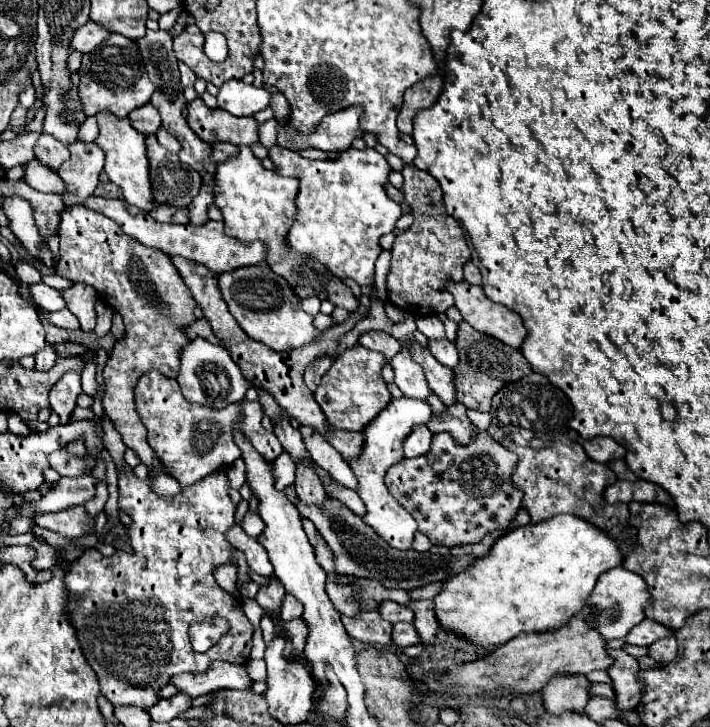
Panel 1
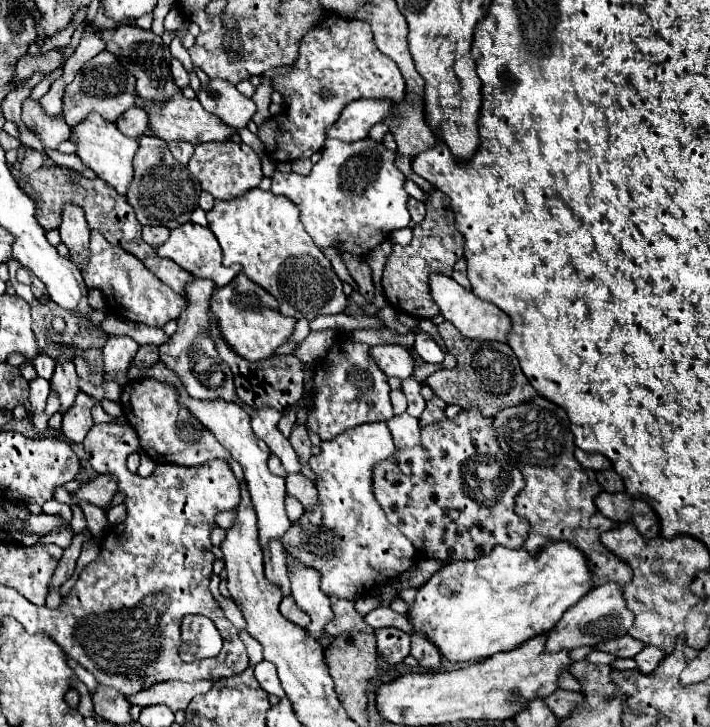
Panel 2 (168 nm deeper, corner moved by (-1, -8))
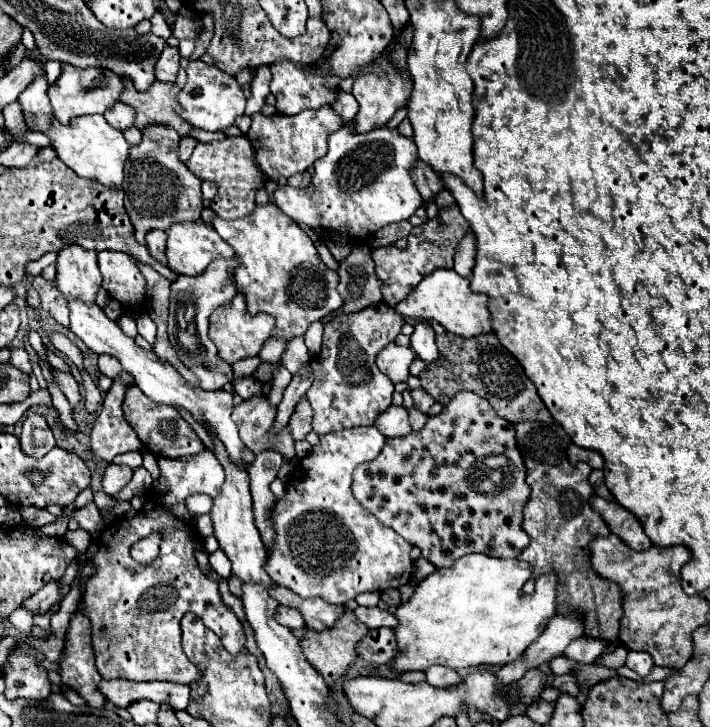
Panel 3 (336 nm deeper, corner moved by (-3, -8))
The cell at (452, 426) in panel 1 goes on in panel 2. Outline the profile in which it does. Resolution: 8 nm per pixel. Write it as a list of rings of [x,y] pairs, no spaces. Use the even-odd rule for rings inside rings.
[[[438,397],[432,399],[432,401],[428,401],[426,409],[424,409],[422,417],[420,417],[420,425],[426,427],[426,425],[432,425],[432,423],[438,423],[438,421],[446,419],[444,409],[446,409],[446,403],[442,403]]]

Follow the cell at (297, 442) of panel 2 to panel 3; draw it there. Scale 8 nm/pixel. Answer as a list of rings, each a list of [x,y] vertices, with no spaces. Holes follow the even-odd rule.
[[[306,397],[304,401],[300,401],[300,405],[296,405],[292,417],[290,417],[290,429],[292,429],[292,437],[294,439],[304,439],[310,431],[312,431],[312,407],[308,405]]]

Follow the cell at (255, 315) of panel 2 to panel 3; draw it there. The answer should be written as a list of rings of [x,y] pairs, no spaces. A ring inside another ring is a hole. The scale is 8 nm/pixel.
[[[236,295],[228,305],[222,305],[220,309],[216,309],[210,317],[210,331],[208,337],[212,339],[212,343],[216,345],[220,359],[228,361],[230,365],[234,365],[240,359],[246,357],[256,357],[260,353],[260,347],[264,345],[264,341],[270,337],[274,329],[274,319],[270,315],[258,313],[258,315],[248,315],[246,311],[246,303],[244,303],[244,295]]]

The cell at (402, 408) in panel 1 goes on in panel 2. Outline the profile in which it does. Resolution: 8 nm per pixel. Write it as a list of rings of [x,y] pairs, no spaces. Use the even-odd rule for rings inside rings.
[[[386,421],[358,425],[344,431],[334,441],[324,441],[320,455],[310,459],[310,467],[320,475],[318,507],[304,513],[284,537],[286,549],[304,565],[322,573],[320,587],[328,595],[356,601],[368,593],[374,583],[394,577],[412,567],[416,549],[396,525],[386,521],[382,505],[374,501],[372,469],[396,453]]]

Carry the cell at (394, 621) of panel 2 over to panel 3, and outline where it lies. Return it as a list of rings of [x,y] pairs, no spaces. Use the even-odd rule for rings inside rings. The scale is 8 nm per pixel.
[[[356,607],[354,609],[356,619],[360,619],[364,625],[368,625],[368,629],[378,629],[378,627],[396,627],[396,617],[386,611],[386,609],[378,609],[378,607]]]

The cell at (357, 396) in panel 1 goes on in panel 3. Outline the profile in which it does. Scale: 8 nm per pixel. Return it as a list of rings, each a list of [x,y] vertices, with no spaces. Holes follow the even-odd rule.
[[[376,303],[362,311],[340,315],[324,327],[322,351],[310,361],[314,383],[306,393],[314,409],[314,433],[326,435],[348,427],[372,425],[378,413],[392,405],[394,383],[374,367],[374,359],[400,335],[402,325],[404,319],[394,307]]]

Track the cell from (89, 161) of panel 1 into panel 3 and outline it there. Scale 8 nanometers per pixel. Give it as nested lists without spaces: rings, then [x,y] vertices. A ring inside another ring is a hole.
[[[70,245],[58,253],[56,259],[56,287],[66,301],[72,297],[94,303],[96,293],[102,285],[102,275],[96,263],[96,251]]]

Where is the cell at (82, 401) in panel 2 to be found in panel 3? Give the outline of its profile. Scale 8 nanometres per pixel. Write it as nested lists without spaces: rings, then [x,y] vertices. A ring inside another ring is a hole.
[[[54,369],[54,379],[56,379],[58,387],[62,389],[62,393],[66,395],[66,399],[70,401],[70,405],[74,407],[74,405],[80,401],[80,395],[78,395],[78,383],[74,381],[74,377],[72,377],[70,373],[64,373],[64,371]]]

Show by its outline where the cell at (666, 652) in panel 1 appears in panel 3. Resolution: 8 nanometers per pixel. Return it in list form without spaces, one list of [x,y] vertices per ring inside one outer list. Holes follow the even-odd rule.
[[[630,651],[630,653],[628,653],[628,659],[626,659],[626,667],[632,669],[632,671],[636,671],[638,675],[646,677],[646,675],[650,673],[650,669],[654,667],[654,661],[652,661],[652,657],[650,657],[648,653],[644,653],[644,651]]]

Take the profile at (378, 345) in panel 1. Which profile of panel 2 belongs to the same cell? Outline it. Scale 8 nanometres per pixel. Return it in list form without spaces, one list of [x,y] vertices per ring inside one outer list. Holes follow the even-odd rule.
[[[376,345],[370,349],[370,357],[388,377],[406,379],[414,371],[412,355],[398,345]]]

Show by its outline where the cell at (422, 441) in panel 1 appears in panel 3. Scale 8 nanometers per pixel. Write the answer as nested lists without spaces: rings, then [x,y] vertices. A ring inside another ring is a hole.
[[[390,405],[380,417],[376,417],[376,429],[384,433],[384,437],[404,437],[408,435],[410,421],[408,421],[408,411],[404,407],[394,407]]]

